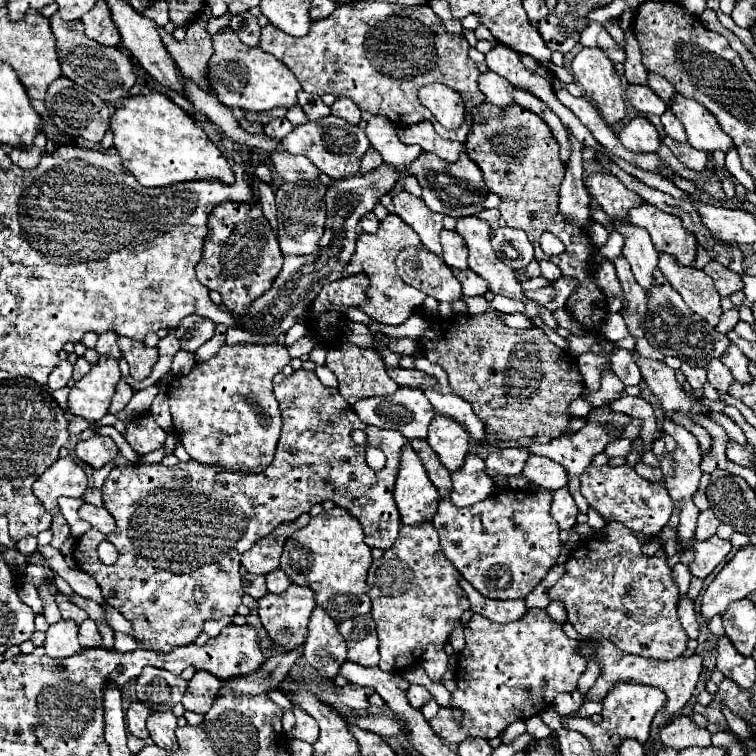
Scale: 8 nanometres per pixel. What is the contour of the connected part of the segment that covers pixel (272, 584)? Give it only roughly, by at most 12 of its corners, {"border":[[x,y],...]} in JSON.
{"border":[[278,568],[266,574],[270,594],[280,594],[290,586],[288,576]]}

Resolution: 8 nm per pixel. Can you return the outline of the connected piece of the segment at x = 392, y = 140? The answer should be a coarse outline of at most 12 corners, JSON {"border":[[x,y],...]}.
{"border":[[384,116],[366,126],[370,144],[386,164],[404,166],[420,146],[398,140],[398,128]]}

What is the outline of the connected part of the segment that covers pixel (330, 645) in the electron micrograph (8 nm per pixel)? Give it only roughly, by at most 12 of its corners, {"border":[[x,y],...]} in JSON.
{"border":[[314,608],[304,658],[334,680],[346,662],[336,622]]}

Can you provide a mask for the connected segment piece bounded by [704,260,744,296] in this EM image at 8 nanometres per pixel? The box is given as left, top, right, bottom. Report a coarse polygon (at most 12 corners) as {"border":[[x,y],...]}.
{"border":[[708,262],[704,272],[714,278],[720,296],[744,288],[742,278],[720,262]]}

